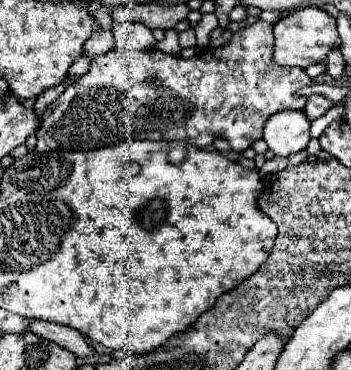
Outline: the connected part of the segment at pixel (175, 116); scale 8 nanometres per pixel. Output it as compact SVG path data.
M254 21L236 31L224 47L206 49L190 59L158 51L152 31L142 23L116 23L114 42L112 51L92 59L88 73L76 79L52 105L48 105L42 127L38 129L36 151L88 151L116 145L126 139L186 141L204 149L212 145L216 137L222 137L230 143L232 151L242 153L254 141L262 139L262 127L270 115L282 109L304 109L306 97L298 97L296 91L312 83L300 67L280 67L274 63L274 35L272 25L266 21Z

